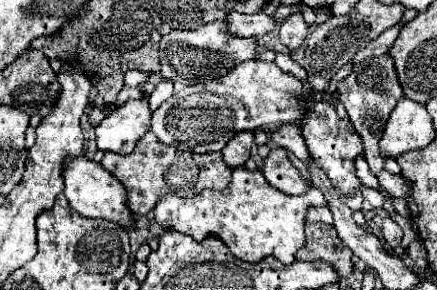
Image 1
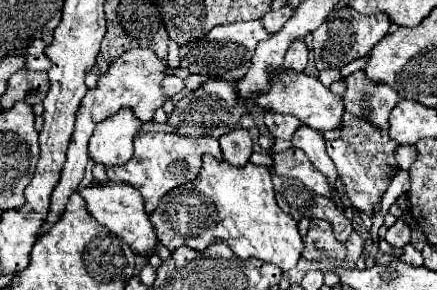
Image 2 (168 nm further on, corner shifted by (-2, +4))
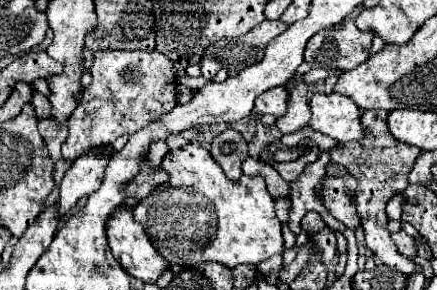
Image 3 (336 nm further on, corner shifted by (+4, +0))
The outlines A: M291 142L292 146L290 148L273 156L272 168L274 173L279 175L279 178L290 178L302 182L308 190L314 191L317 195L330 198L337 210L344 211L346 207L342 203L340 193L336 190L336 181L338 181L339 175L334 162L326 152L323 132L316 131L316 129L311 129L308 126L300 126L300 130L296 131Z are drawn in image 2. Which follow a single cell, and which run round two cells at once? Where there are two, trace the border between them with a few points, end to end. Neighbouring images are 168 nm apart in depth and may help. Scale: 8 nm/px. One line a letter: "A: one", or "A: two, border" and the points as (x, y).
A: two, border (292, 146), (299, 148), (326, 180), (329, 188), (329, 197)

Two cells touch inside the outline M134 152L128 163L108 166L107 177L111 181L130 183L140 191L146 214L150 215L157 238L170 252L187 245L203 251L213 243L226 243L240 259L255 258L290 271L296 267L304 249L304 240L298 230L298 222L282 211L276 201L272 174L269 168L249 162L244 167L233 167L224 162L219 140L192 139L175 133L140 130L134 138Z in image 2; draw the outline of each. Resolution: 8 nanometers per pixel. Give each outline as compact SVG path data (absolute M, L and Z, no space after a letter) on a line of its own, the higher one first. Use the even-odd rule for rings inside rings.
M140 130L134 138L134 152L128 163L108 166L107 177L111 181L130 183L140 191L146 214L152 214L166 192L198 177L203 167L203 156L210 154L217 162L224 162L219 140L212 138L192 139L175 133Z
M210 154L204 155L203 167L198 177L166 192L150 214L150 218L158 241L170 252L174 252L182 245L203 251L213 243L222 242L226 243L233 254L240 259L261 259L287 272L296 267L304 249L303 237L298 233L298 222L292 218L292 215L284 213L276 201L269 168L254 165L253 162L246 163L244 167L233 167L226 162L217 162Z

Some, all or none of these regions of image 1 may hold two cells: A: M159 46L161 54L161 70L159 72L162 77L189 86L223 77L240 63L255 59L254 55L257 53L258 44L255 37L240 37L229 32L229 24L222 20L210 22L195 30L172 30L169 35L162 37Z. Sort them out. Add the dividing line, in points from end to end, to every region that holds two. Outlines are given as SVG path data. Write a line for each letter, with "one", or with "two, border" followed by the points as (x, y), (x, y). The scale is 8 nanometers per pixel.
A: one

